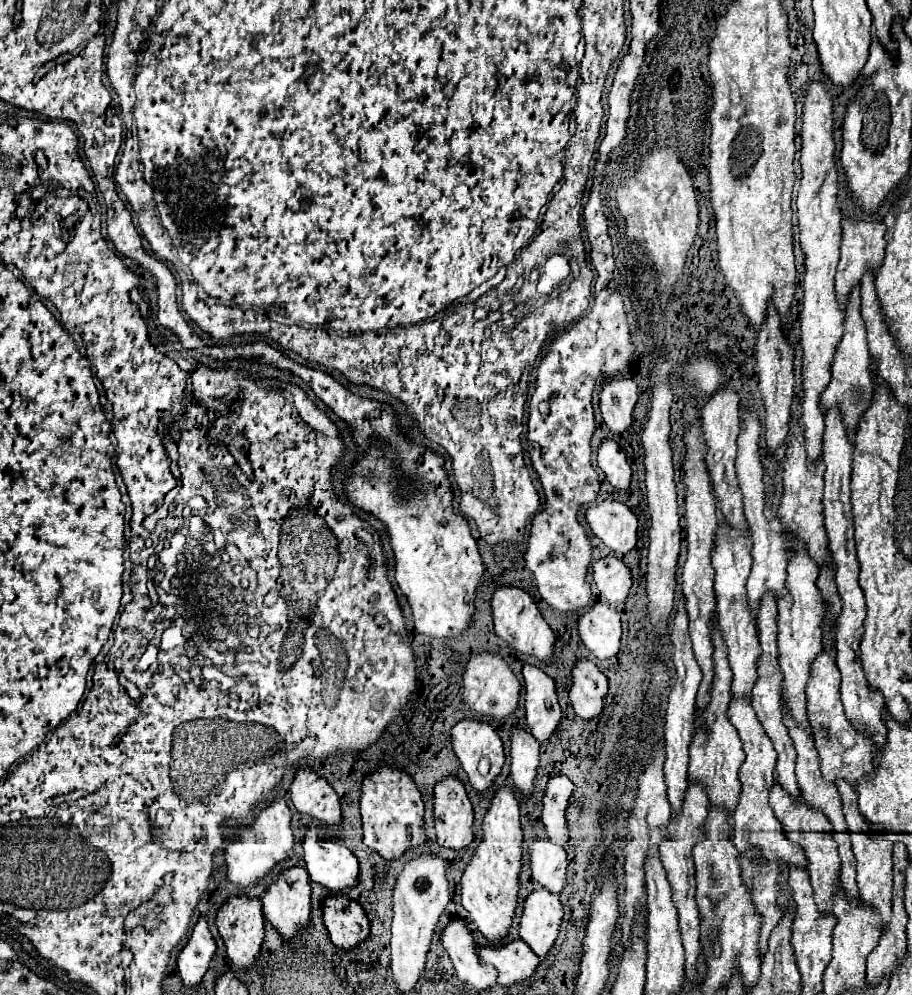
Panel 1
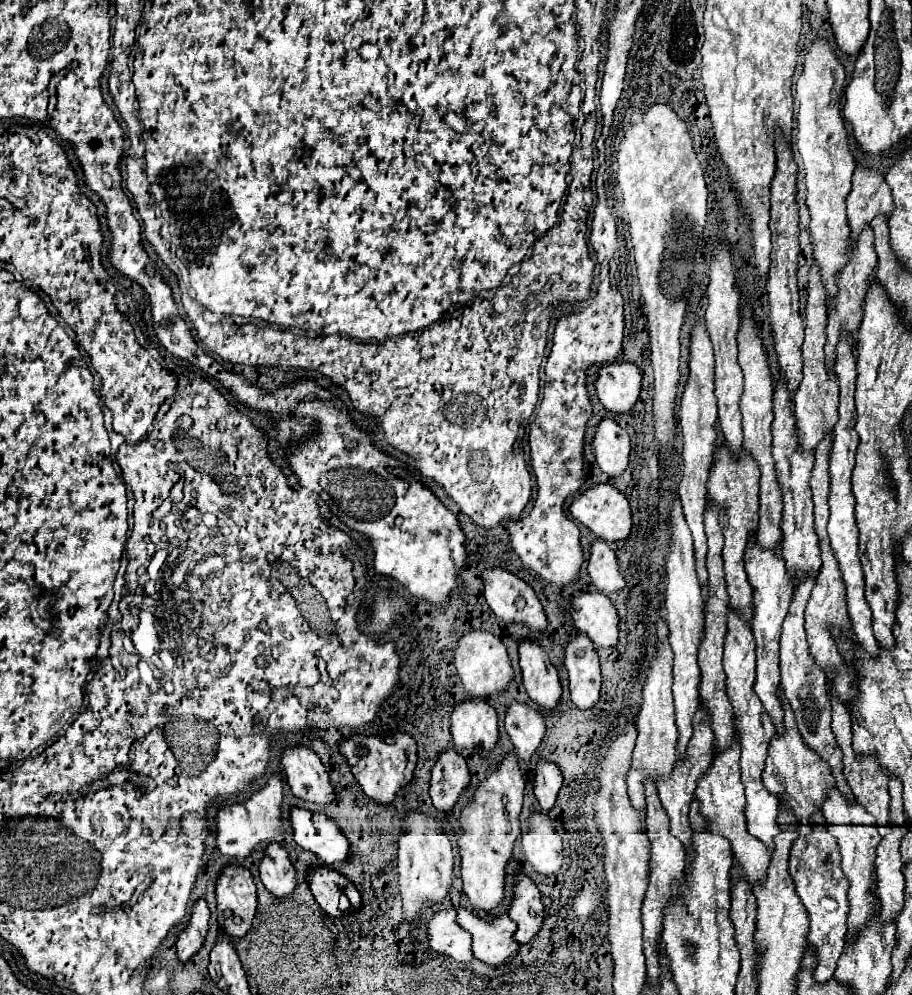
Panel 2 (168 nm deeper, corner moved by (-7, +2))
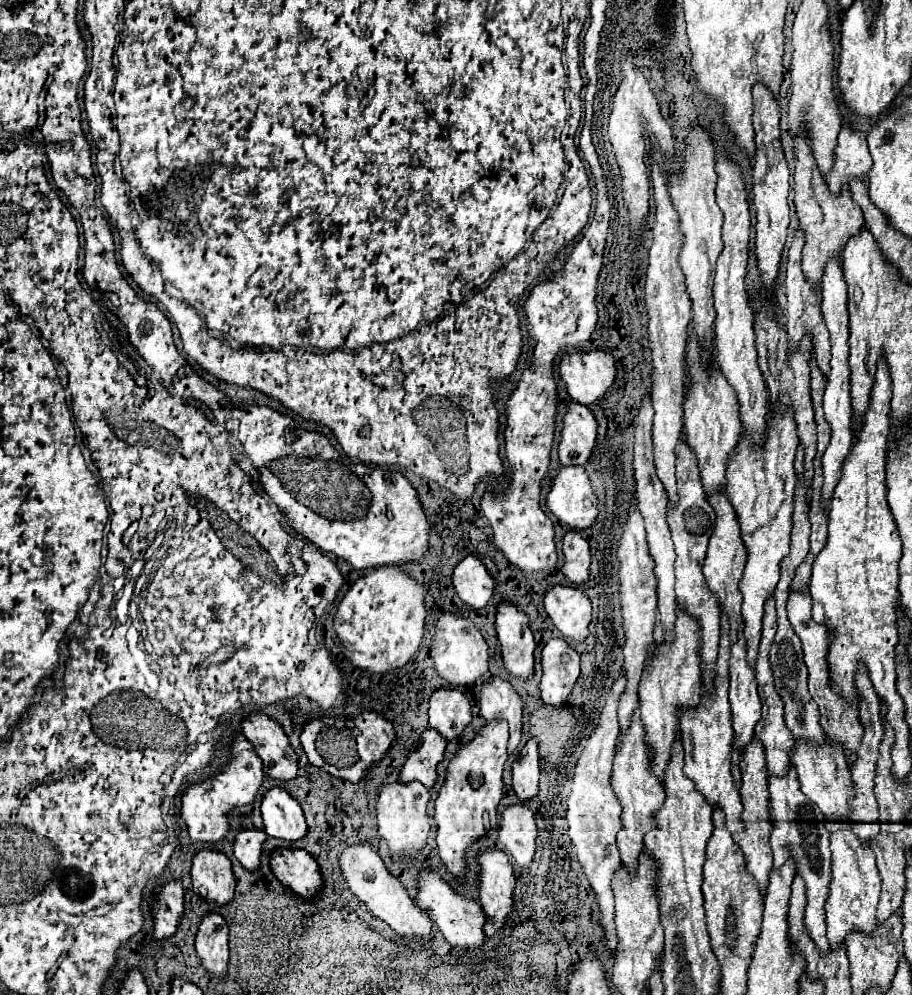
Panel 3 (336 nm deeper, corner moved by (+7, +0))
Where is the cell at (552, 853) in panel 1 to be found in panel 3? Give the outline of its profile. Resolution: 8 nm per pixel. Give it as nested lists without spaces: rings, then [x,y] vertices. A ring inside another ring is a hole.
[[[509,805],[501,813],[499,843],[521,867],[529,867],[535,857],[537,825],[535,815],[527,805]]]

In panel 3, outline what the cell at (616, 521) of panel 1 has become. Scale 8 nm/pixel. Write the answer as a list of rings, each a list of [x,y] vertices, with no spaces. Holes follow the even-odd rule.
[[[561,467],[547,495],[549,511],[575,531],[589,529],[599,515],[597,497],[583,467]]]

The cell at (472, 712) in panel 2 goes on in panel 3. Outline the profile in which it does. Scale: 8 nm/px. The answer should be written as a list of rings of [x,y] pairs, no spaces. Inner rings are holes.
[[[437,689],[429,699],[429,727],[439,731],[447,741],[463,733],[471,725],[471,703],[457,689]]]

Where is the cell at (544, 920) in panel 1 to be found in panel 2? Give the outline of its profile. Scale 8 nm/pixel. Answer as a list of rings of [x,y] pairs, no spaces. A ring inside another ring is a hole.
[[[515,873],[513,881],[515,881],[513,901],[507,915],[517,923],[515,941],[529,943],[533,935],[541,929],[543,915],[545,915],[541,893],[525,873]]]

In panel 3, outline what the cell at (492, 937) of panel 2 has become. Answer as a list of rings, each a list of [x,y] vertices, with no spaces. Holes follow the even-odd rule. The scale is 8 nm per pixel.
[[[421,871],[419,873],[419,889],[417,889],[415,899],[421,901],[421,905],[425,905],[425,911],[433,913],[435,925],[439,927],[439,931],[443,933],[445,941],[451,947],[459,947],[459,949],[483,947],[483,943],[487,939],[483,933],[483,925],[487,923],[485,911],[481,911],[481,905],[477,901],[455,893],[451,889],[451,885],[441,879],[439,873],[433,873],[433,871]]]

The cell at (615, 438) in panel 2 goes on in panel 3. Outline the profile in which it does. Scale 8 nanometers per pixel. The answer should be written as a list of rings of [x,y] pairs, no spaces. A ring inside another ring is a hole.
[[[569,403],[559,443],[561,465],[581,467],[591,459],[597,441],[597,427],[599,425],[589,407],[579,403]]]

